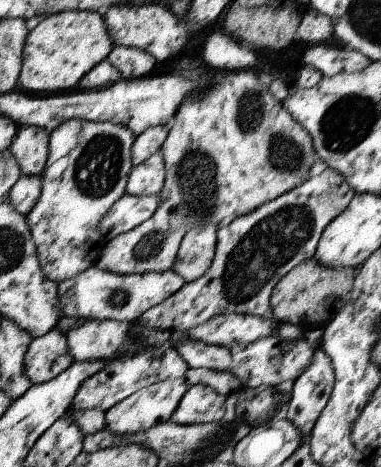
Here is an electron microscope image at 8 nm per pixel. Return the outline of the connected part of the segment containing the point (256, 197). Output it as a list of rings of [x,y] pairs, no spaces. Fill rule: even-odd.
[[[250,70],[227,72],[233,75],[233,81],[219,81],[212,83],[199,94],[192,94],[187,96],[179,105],[178,110],[173,115],[173,125],[168,130],[165,141],[161,144],[160,154],[163,158],[164,165],[164,182],[161,191],[158,193],[159,203],[153,215],[149,219],[143,221],[139,225],[133,227],[132,230],[116,235],[108,241],[102,242],[99,255],[94,259],[93,266],[97,269],[108,271],[119,275],[129,274],[147,274],[149,272],[160,272],[172,269],[174,259],[179,254],[180,241],[185,235],[185,232],[193,226],[199,227],[202,223],[212,223],[221,226],[225,222],[231,221],[233,218],[248,214],[262,203],[275,199],[277,196],[284,194],[288,189],[294,185],[303,183],[309,179],[309,168],[313,165],[315,159],[314,147],[312,146],[312,139],[310,135],[297,123],[289,112],[281,105],[280,101],[276,101],[271,97],[268,85],[265,80],[256,75],[256,72]]]

